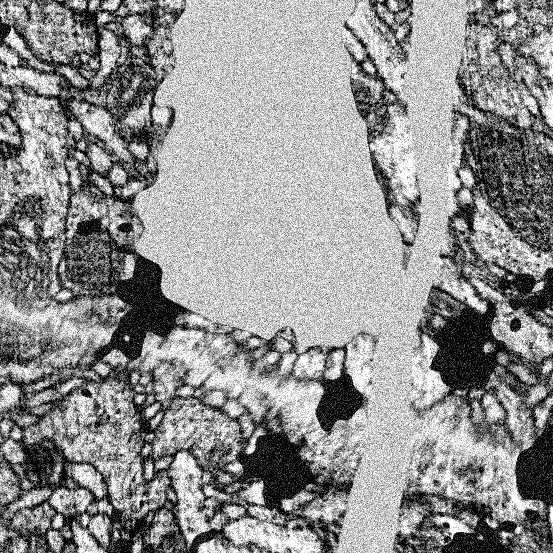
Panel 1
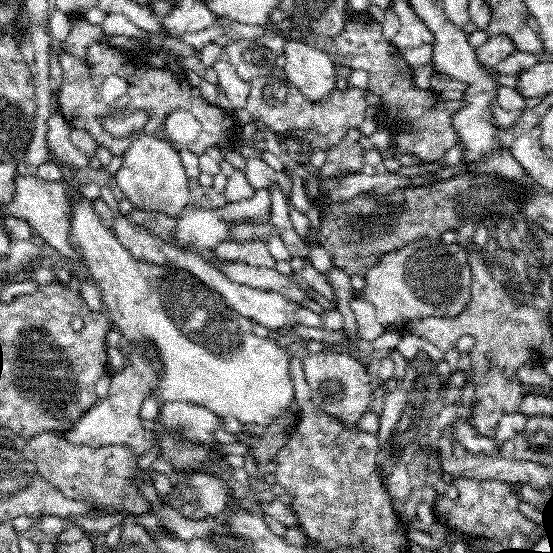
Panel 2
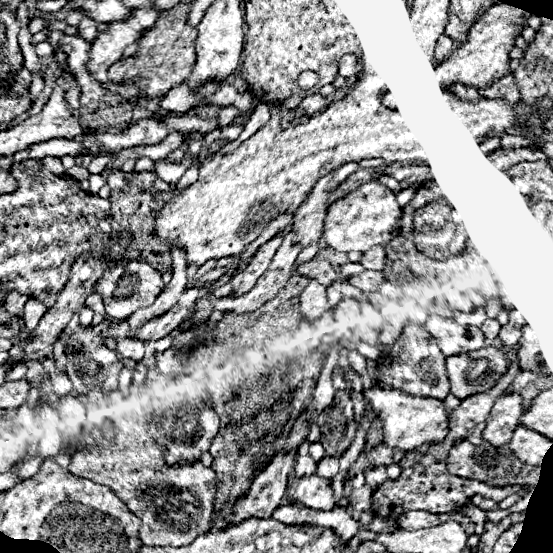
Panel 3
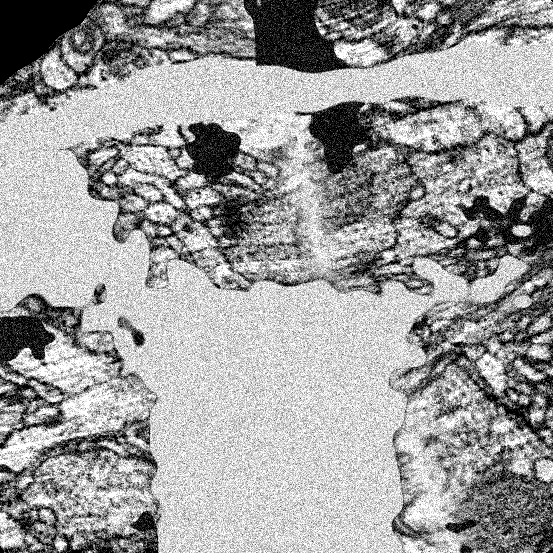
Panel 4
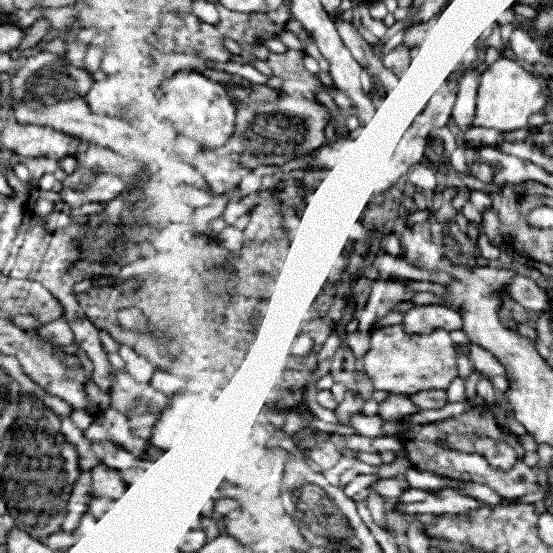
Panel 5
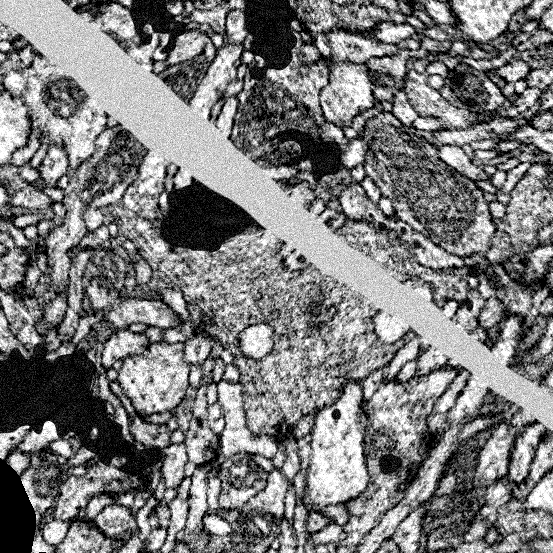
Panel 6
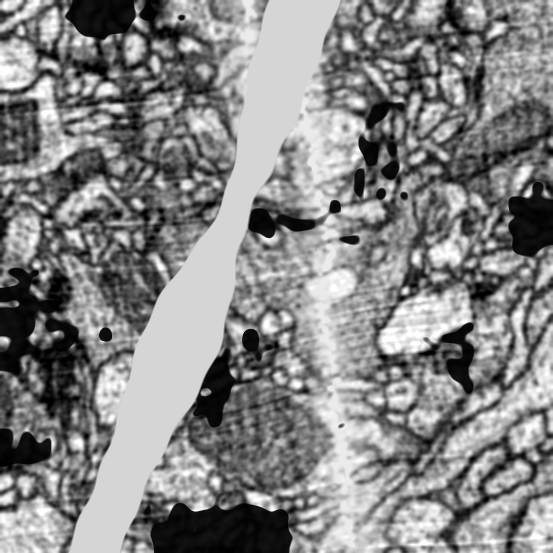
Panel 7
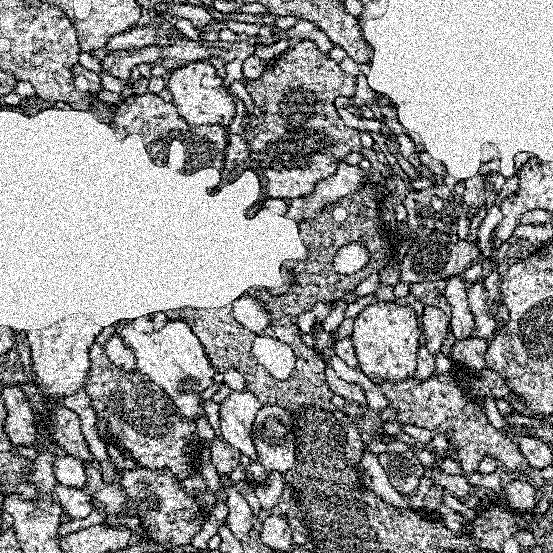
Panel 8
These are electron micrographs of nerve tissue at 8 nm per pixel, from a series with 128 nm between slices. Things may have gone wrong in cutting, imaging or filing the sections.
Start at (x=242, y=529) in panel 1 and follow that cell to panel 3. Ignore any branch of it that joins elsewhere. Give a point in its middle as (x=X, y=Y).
(x=504, y=417)

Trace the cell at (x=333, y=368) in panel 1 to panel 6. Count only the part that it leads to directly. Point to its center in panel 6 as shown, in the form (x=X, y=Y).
(x=156, y=437)

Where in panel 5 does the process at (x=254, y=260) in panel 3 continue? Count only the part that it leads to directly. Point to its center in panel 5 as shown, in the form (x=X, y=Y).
(x=383, y=296)

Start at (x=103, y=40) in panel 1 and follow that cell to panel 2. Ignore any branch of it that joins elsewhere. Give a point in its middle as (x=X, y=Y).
(x=448, y=415)

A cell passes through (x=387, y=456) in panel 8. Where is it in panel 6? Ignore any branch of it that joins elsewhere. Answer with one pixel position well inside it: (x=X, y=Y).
(x=173, y=460)

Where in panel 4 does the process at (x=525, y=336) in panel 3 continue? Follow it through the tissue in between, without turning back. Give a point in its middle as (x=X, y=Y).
(x=77, y=47)

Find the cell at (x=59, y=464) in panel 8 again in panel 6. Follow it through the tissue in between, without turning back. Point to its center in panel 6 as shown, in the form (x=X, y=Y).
(x=493, y=459)

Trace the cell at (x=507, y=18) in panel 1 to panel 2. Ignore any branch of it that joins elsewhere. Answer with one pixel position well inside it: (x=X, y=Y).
(x=50, y=524)

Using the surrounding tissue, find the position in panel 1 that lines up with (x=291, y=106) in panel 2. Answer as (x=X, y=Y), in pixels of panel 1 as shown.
(x=208, y=436)

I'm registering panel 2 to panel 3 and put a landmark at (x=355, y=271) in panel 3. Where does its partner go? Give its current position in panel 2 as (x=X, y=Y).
(x=203, y=166)

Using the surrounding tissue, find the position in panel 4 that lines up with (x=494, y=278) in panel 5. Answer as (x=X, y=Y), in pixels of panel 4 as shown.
(x=104, y=420)

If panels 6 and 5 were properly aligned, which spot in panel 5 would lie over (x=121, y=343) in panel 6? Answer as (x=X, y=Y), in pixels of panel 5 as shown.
(x=445, y=314)

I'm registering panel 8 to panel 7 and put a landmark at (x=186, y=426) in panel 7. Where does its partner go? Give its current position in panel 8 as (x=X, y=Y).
(x=187, y=129)

